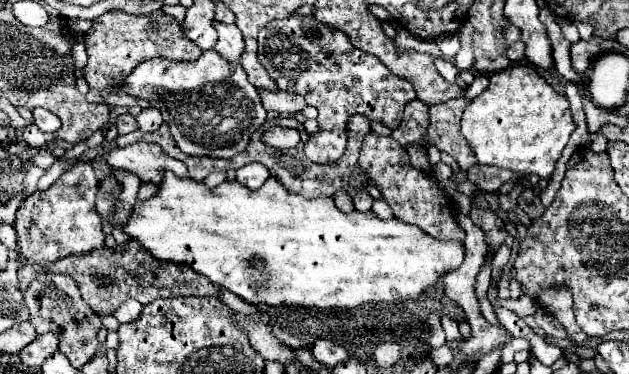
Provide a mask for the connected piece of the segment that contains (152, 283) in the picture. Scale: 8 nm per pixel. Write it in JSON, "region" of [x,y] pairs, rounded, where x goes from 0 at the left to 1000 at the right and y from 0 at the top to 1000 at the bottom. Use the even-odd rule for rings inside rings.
{"region":[[[203,642],[191,668],[146,668],[140,679],[127,684],[108,684],[102,695],[92,695],[76,711],[64,711],[56,701],[38,698],[29,722],[30,773],[41,775],[48,754],[64,730],[86,727],[86,733],[111,733],[127,781],[130,802],[156,840],[178,840],[197,802],[213,797],[223,813],[235,813],[248,797],[270,797],[270,791],[347,791],[350,765],[331,754],[331,743],[312,733],[305,717],[293,706],[264,706],[248,701],[229,658],[223,658],[216,642]]]}

